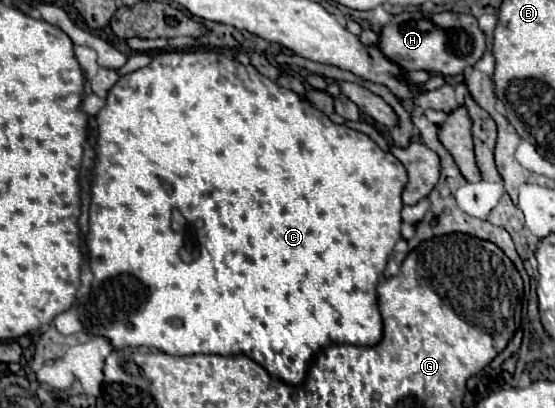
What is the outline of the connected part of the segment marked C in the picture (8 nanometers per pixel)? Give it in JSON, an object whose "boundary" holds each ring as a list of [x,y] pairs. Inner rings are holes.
{"boundary":[[[167,50],[157,54],[149,66],[139,68],[127,76],[123,76],[109,92],[107,96],[107,104],[105,108],[97,114],[97,124],[99,124],[99,138],[97,138],[97,160],[95,160],[95,182],[91,188],[91,208],[89,208],[89,236],[87,236],[87,246],[91,252],[91,270],[93,270],[93,282],[91,282],[91,296],[89,302],[79,306],[79,316],[81,322],[85,324],[85,328],[91,334],[97,336],[105,336],[109,338],[109,342],[119,350],[125,346],[147,346],[147,348],[157,348],[161,352],[167,354],[177,354],[177,356],[189,356],[189,354],[219,354],[219,356],[231,356],[231,354],[245,354],[251,360],[255,360],[257,364],[261,364],[271,376],[287,382],[287,384],[301,384],[307,376],[311,360],[315,356],[315,352],[323,346],[329,344],[355,344],[355,346],[375,346],[381,340],[381,332],[383,332],[383,324],[381,324],[381,314],[379,314],[379,306],[377,306],[377,282],[387,266],[387,260],[393,252],[395,242],[401,238],[401,192],[405,188],[405,168],[401,166],[401,162],[397,162],[397,158],[391,152],[383,152],[377,144],[373,144],[373,140],[369,136],[365,136],[363,132],[351,130],[349,126],[341,126],[331,122],[323,112],[319,112],[317,108],[313,108],[299,94],[295,94],[293,90],[281,88],[279,84],[275,84],[273,80],[265,78],[263,74],[259,74],[253,66],[243,66],[239,60],[231,58],[231,56],[213,56],[213,54],[221,54],[221,52],[207,52],[207,50],[195,50],[195,52],[175,52],[175,50]],[[179,210],[179,214],[187,220],[187,224],[193,224],[195,220],[203,220],[203,232],[199,232],[197,242],[199,242],[199,258],[195,262],[177,262],[177,250],[183,248],[185,244],[185,230],[173,230],[171,218],[173,212]]]}

